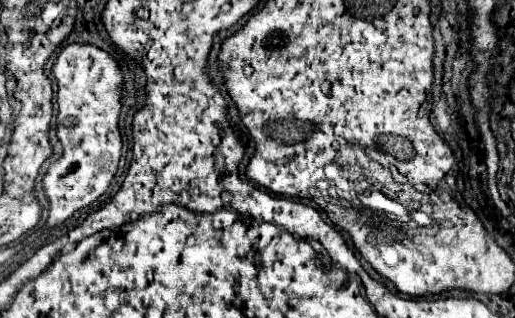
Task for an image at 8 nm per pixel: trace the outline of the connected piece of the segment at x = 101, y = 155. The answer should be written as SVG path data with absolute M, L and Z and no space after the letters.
M70 43L58 53L52 75L58 83L56 137L62 145L62 155L50 163L42 179L42 189L50 203L48 227L62 223L78 209L96 201L116 175L122 155L122 137L118 129L122 73L118 61L94 45Z

